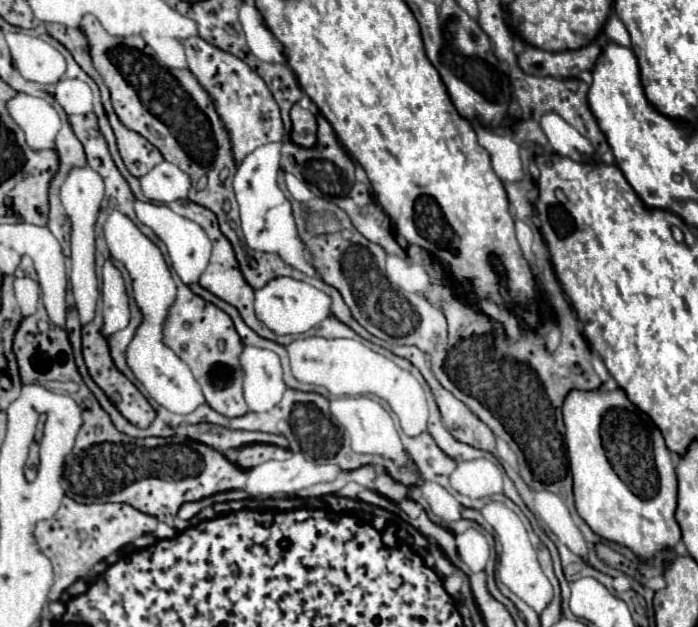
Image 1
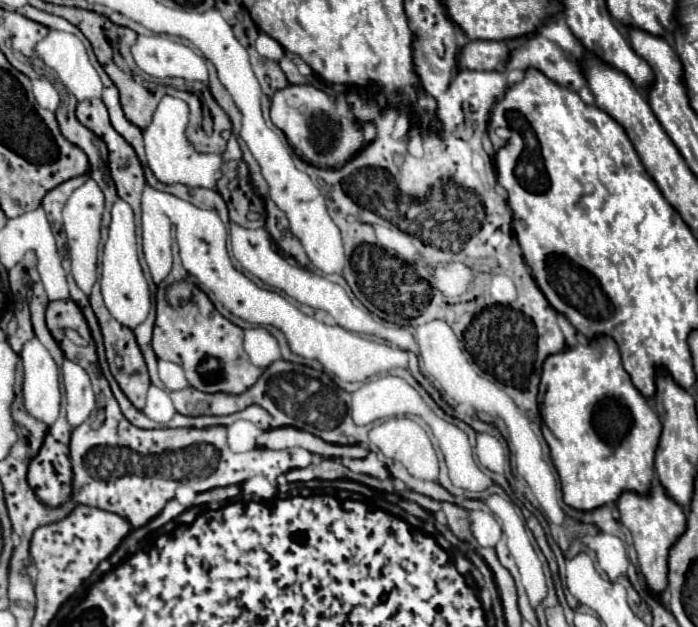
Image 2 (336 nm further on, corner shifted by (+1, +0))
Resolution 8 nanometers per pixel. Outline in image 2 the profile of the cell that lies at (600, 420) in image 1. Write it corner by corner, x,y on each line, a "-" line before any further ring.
598,337
590,341
588,347
566,349
564,353
550,355
544,361
540,393
544,393
542,403
542,431
550,445
554,467
560,475
564,503
576,511
594,511
598,507
616,503
626,491
648,495
656,483
654,455
662,435
662,423
654,415
648,399
632,385
628,377
618,345
612,337

